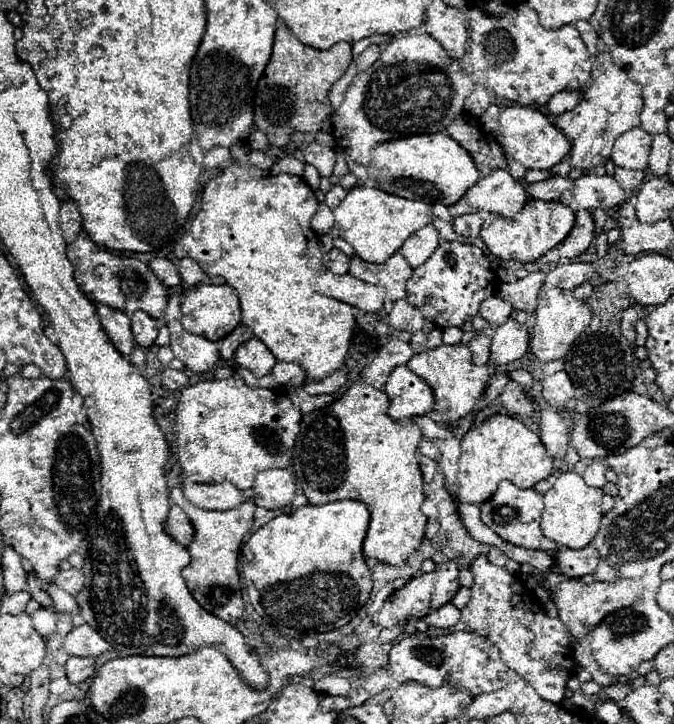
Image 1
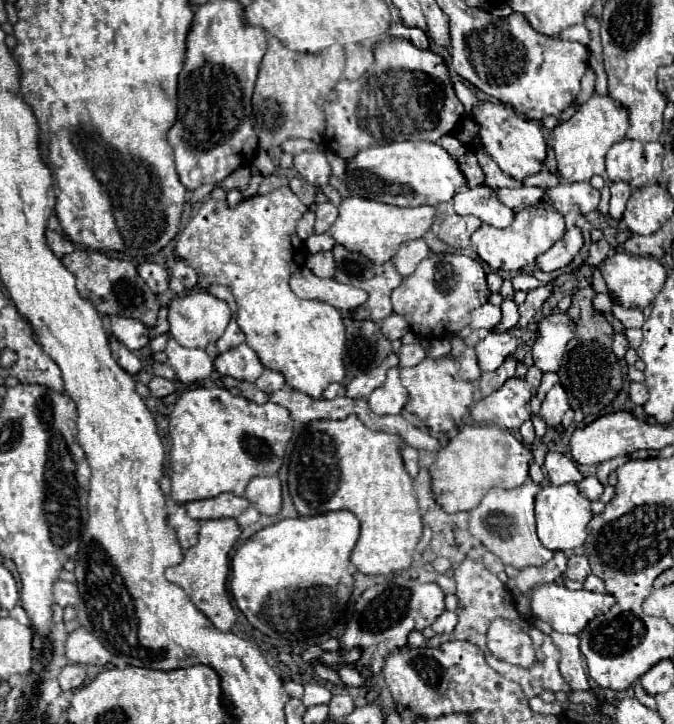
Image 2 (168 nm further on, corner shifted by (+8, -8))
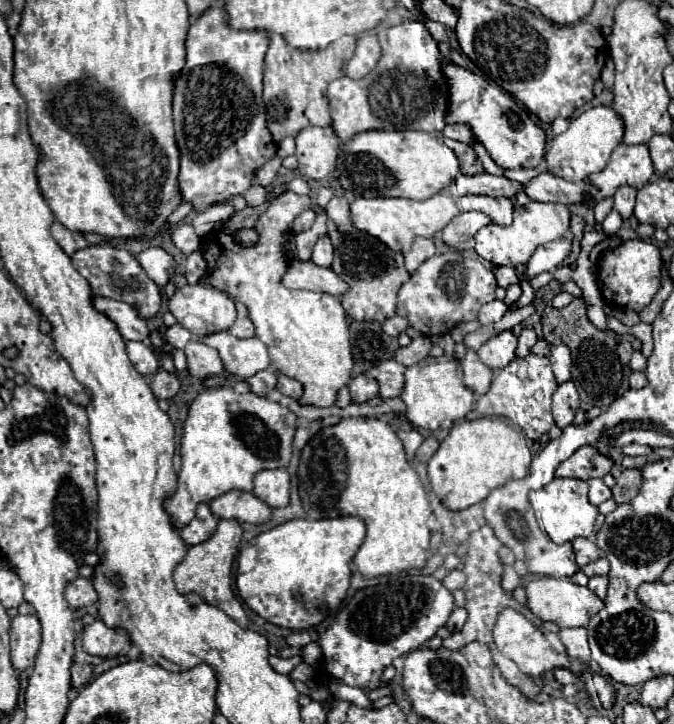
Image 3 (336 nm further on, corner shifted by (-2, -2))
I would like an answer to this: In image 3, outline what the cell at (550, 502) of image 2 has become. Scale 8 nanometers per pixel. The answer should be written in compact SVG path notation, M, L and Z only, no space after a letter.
M552 479L546 487L530 493L530 505L536 519L540 517L542 529L558 545L578 537L590 537L598 519L598 507L588 501L588 483L582 479Z

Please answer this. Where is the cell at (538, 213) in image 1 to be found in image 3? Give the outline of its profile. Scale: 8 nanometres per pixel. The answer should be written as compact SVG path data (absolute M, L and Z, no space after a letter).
M528 203L524 207L516 207L514 221L508 227L498 227L494 223L482 227L476 235L476 253L494 263L494 265L522 265L530 259L538 245L562 239L568 235L570 225L570 211L562 203Z

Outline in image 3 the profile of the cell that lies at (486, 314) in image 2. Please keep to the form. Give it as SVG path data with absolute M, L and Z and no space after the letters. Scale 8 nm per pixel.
M494 299L494 301L486 303L486 305L480 309L480 313L478 313L478 321L480 321L482 325L496 323L498 319L502 319L502 315L504 315L506 311L508 311L508 305L506 305L504 301Z

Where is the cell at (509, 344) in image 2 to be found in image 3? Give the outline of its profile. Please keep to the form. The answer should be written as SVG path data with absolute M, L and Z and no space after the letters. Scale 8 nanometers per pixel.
M504 331L492 339L488 339L480 349L478 349L478 357L480 361L490 367L490 369L502 369L506 367L514 357L516 357L516 337L512 335L512 331Z

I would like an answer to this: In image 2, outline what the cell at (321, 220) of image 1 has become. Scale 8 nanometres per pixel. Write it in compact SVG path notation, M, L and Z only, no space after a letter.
M306 211L304 217L298 221L296 231L298 231L298 237L300 237L302 241L306 241L306 239L314 233L314 219L316 219L316 215L314 215L312 211Z

